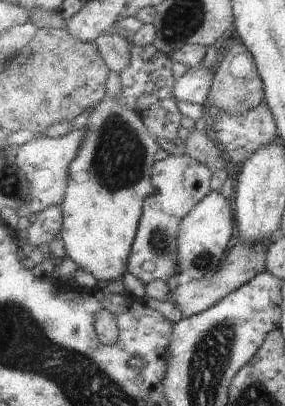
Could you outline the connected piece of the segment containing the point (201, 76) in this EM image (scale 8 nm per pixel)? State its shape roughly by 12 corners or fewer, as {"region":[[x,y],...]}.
{"region":[[200,64],[175,83],[176,99],[207,105],[216,71]]}

